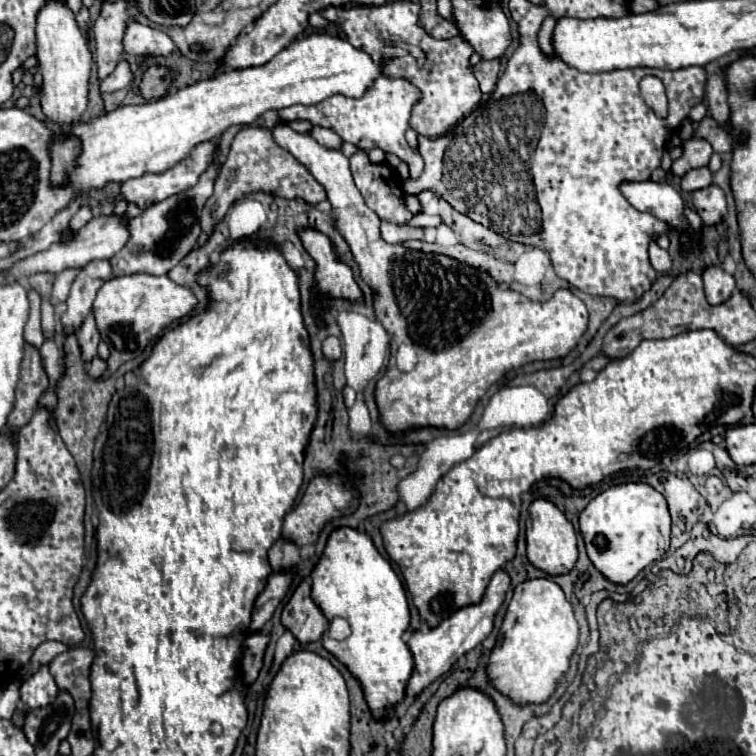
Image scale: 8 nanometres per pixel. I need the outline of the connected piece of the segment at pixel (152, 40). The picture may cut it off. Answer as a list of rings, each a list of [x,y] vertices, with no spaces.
[[[128,21],[122,43],[124,51],[132,55],[170,55],[176,47],[166,33],[136,21]]]

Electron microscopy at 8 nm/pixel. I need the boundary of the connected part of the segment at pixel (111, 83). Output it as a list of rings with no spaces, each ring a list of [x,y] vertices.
[[[120,61],[118,67],[112,71],[112,75],[108,75],[106,79],[100,81],[100,93],[112,93],[118,89],[128,87],[132,81],[132,71],[130,65],[126,61]]]

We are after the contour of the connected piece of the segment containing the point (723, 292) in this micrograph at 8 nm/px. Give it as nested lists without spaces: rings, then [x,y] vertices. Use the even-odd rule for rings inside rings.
[[[712,265],[702,273],[704,279],[704,293],[710,305],[720,305],[730,299],[732,291],[736,289],[734,277],[728,275],[724,269]]]

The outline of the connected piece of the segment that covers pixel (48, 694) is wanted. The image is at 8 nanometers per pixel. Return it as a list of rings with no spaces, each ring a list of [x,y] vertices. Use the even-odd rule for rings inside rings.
[[[48,665],[40,667],[40,671],[34,673],[20,687],[20,699],[30,709],[46,707],[48,703],[52,703],[56,699],[56,695],[58,695],[58,687],[56,687],[56,681],[52,679],[50,671],[48,671]]]

